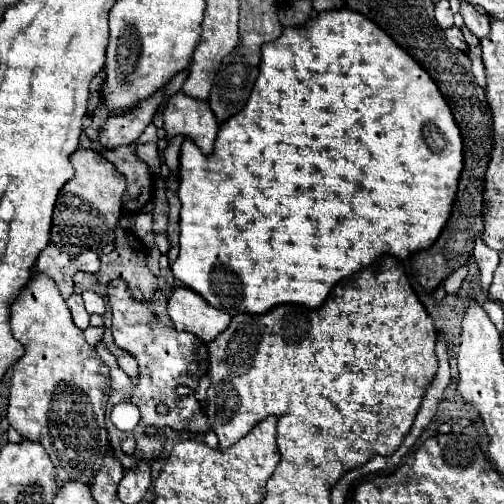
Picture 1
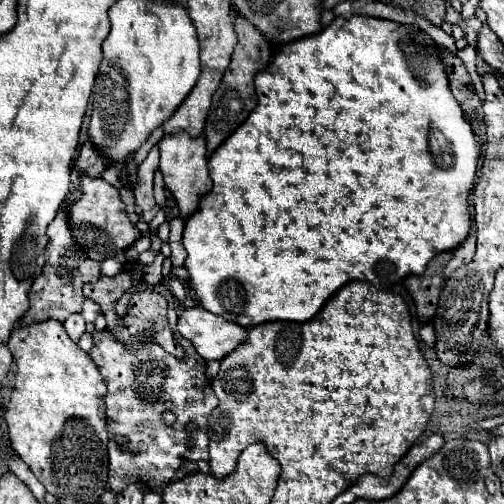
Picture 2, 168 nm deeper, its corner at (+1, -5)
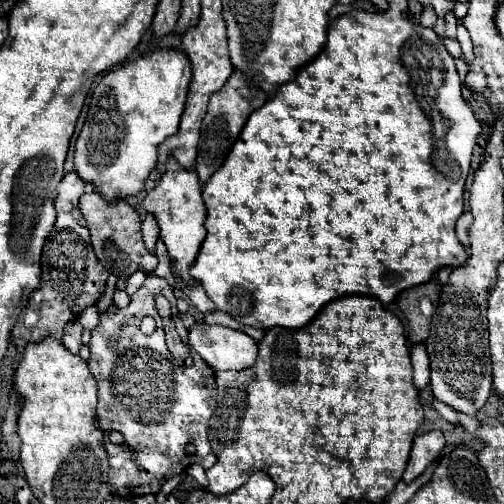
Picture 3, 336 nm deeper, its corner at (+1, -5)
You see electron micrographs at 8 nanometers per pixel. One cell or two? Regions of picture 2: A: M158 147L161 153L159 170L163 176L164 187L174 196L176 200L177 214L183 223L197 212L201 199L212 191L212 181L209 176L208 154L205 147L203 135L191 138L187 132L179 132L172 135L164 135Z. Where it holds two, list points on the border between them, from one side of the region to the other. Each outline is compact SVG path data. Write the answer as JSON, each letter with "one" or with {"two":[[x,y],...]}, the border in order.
{"A":"one"}

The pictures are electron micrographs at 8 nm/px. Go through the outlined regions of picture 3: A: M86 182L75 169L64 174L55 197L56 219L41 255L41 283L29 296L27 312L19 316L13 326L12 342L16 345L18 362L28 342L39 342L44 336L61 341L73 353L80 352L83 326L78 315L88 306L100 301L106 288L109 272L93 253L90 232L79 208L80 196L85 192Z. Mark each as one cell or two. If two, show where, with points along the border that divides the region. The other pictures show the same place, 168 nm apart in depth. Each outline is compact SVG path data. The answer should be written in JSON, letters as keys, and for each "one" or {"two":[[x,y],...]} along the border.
{"A":{"two":[[77,319],[70,320],[63,327],[63,334],[60,340]]}}

